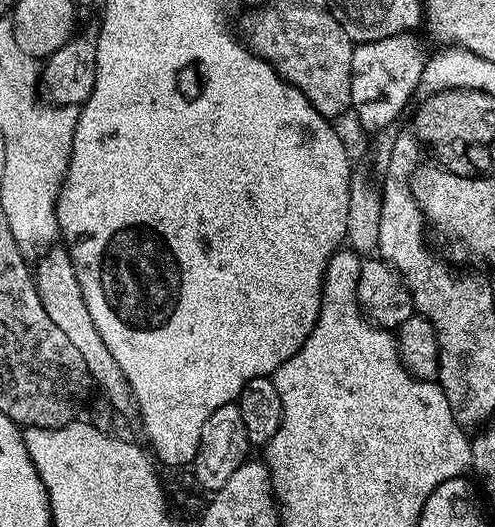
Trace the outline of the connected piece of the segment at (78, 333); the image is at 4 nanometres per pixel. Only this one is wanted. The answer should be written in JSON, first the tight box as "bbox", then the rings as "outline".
{"bbox":[34,248,138,421],"outline":[[[62,248],[56,249],[47,249],[46,257],[39,262],[38,268],[36,264],[34,277],[40,294],[40,302],[48,314],[48,318],[52,318],[52,322],[56,322],[56,326],[60,326],[60,330],[64,330],[64,334],[68,334],[68,338],[72,342],[72,346],[76,346],[80,358],[84,358],[90,371],[93,387],[97,391],[99,388],[106,395],[107,402],[124,419],[137,421],[138,404],[134,401],[134,391],[128,386],[128,378],[124,378],[124,372],[112,358],[108,346],[104,346],[104,338],[100,338],[100,330],[96,330],[96,322],[92,322],[92,314],[88,314],[88,306],[84,302],[84,294],[80,290],[80,282],[76,278],[76,270],[74,263],[70,260],[69,251]]]}

